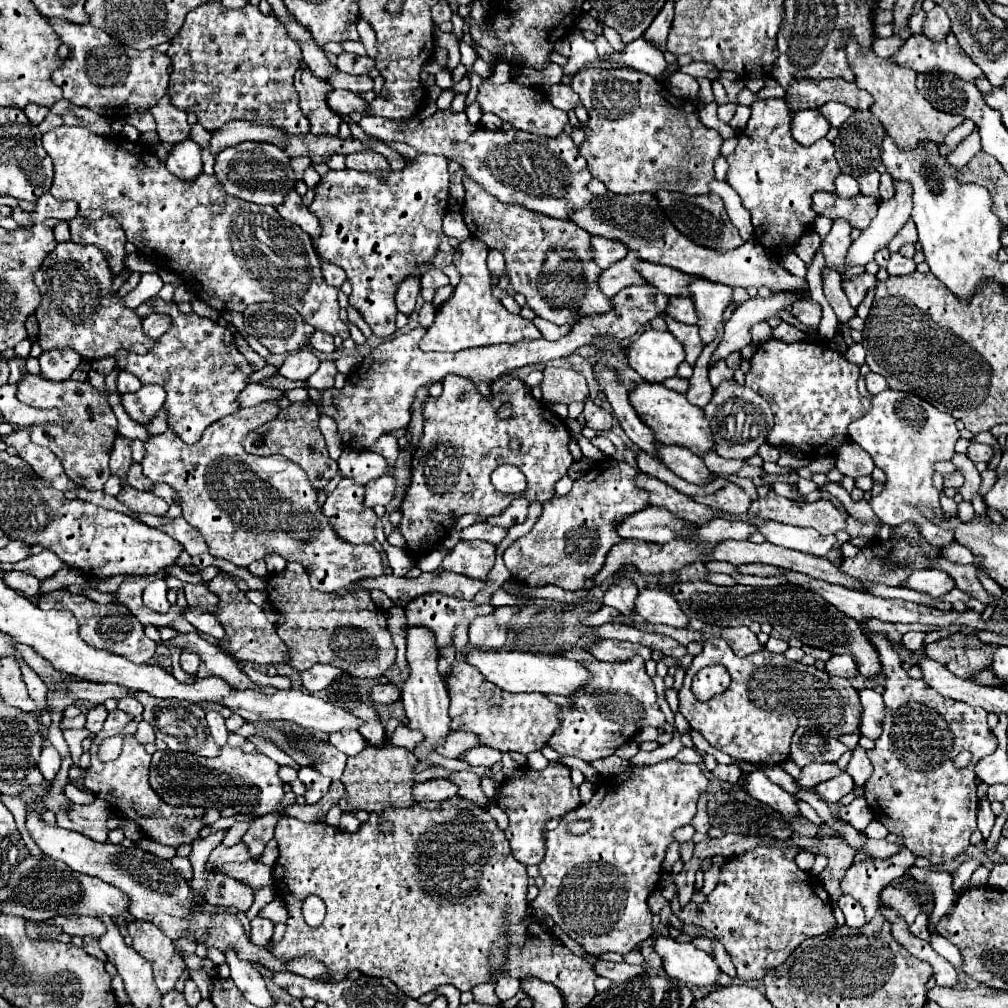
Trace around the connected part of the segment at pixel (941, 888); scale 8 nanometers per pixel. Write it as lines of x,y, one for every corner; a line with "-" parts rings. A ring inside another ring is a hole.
911,866
907,873
921,884
926,884
934,898
934,909
930,914
931,924
937,924
956,900
952,888
952,876
946,872
933,872
926,868

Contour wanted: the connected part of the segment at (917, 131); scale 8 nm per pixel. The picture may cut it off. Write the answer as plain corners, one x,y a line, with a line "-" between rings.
847,35
845,49
847,49
847,59
851,65
851,71
855,73
857,87
869,91
875,99
875,103
871,105
871,113
883,123
885,131
889,135
893,135
893,139
897,141
899,147
909,149
909,147
915,147
923,139
929,139
929,141
941,145
945,135
953,127
963,123
961,115
943,113
943,111
931,107
931,103
915,87
917,73
893,63
893,57
887,57
887,59
879,57
873,51
873,47
861,47
857,43
857,39
853,39
853,35

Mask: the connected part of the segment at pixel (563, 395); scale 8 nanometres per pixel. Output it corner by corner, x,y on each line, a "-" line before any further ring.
545,367
543,371
545,379
541,383
541,401
545,405
553,403
573,403
573,401
583,401
589,391
587,391
587,381
581,373
567,369
567,367

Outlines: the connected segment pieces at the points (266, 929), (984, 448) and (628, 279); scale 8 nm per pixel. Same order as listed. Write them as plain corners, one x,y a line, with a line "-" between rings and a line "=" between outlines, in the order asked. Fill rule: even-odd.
255,917
251,921
251,941
255,945
269,945
271,941
271,935
273,935
273,923
269,919
261,919
261,917
=
973,443
969,445
969,451
967,451
967,457
971,461
991,461
995,455
995,449
991,445
985,445
985,443
=
629,251
625,259
605,269
601,273
601,291
607,297
613,297
629,285
645,285
645,279
641,279
641,273
637,271
637,263
641,263
641,259
637,259
637,251

